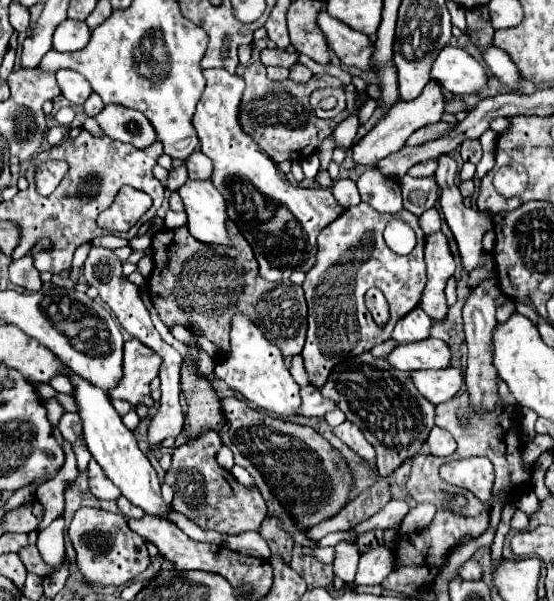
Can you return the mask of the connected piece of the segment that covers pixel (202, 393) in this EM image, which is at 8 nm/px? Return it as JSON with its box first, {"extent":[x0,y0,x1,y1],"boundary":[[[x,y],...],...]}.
{"extent":[182,362,224,438],"boundary":[[[190,362],[182,364],[182,388],[188,396],[188,420],[186,430],[190,438],[200,436],[208,430],[220,430],[224,426],[222,406],[208,382],[200,382],[198,374],[190,370]]]}

